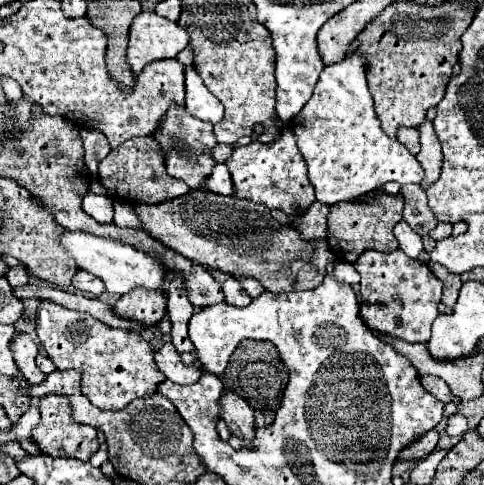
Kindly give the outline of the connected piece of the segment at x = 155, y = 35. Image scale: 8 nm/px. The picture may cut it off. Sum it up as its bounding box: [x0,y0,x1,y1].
[126,12,188,76]

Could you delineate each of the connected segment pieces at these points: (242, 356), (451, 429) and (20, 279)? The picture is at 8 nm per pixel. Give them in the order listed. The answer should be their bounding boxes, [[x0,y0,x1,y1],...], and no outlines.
[[224,340,288,410],[446,414,468,436],[6,266,28,288]]

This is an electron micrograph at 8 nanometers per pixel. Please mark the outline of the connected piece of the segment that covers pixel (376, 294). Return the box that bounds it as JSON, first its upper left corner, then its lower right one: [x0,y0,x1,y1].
[354,250,442,342]

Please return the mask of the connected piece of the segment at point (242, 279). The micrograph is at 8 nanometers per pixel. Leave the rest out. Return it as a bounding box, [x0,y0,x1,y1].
[236,276,264,298]

